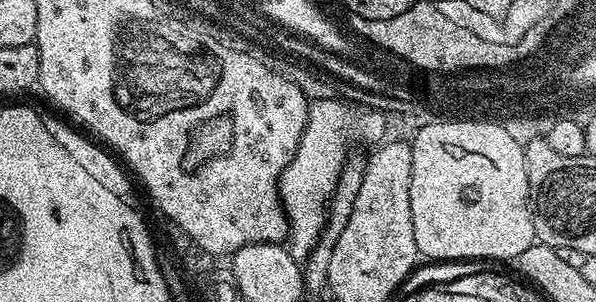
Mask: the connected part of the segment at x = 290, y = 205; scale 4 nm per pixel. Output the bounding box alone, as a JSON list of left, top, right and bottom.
[278,109,355,261]

